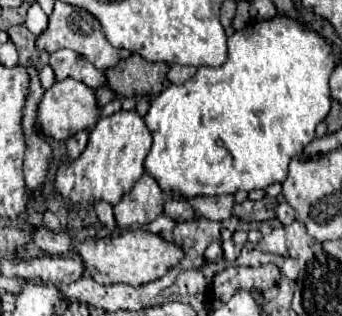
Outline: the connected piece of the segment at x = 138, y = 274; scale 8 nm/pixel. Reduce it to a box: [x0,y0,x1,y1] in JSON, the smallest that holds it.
[79,228,183,286]

